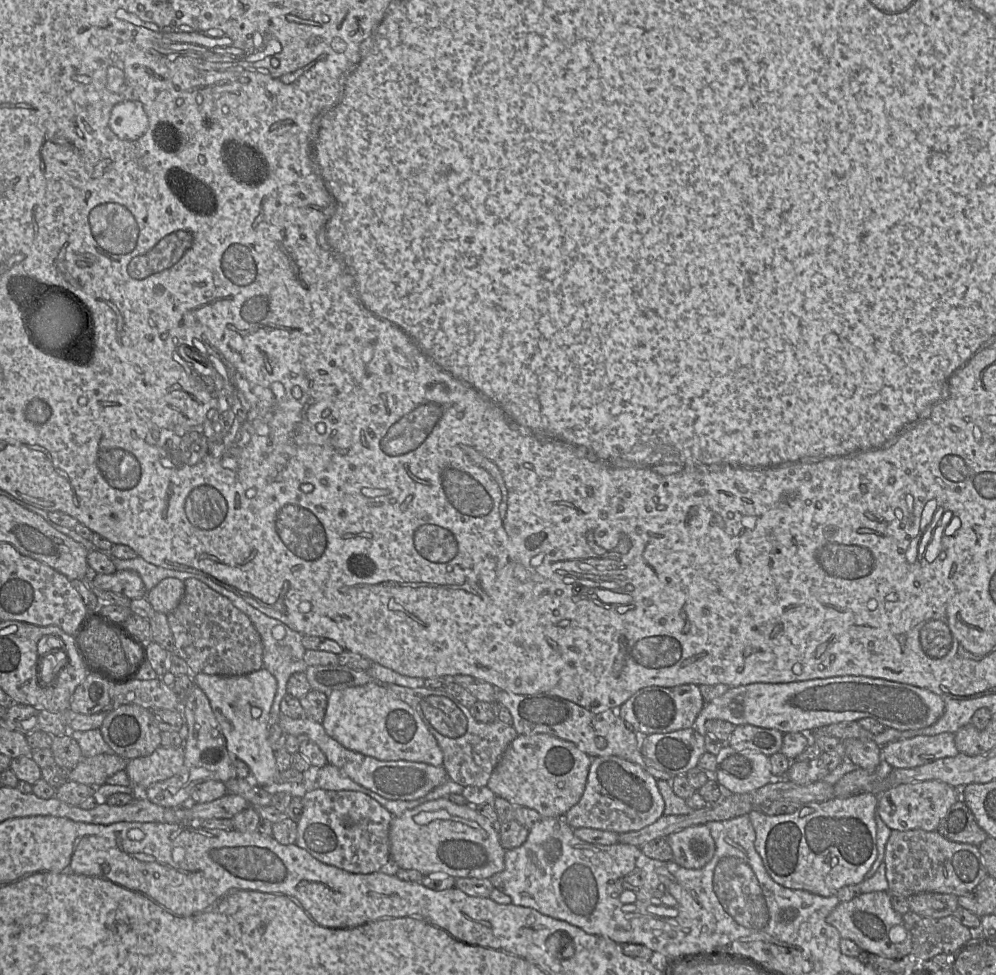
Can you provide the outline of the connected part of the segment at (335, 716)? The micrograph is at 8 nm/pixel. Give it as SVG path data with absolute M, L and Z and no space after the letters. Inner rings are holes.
M371 681L328 694L323 721L326 733L345 748L382 761L406 760L443 765L443 753L417 712L385 687Z

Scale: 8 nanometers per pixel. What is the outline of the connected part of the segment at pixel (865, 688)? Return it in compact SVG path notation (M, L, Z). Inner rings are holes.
M835 676L790 683L752 683L729 688L721 697L705 703L696 718L696 728L707 720L754 725L785 733L812 733L818 728L841 722L872 718L900 731L933 725L943 714L945 701L928 689L866 676Z

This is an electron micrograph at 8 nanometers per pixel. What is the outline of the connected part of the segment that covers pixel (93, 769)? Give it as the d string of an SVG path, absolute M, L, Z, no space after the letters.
M116 753L82 757L78 764L70 770L69 781L92 787L102 786L109 777L118 771L125 770L127 761Z

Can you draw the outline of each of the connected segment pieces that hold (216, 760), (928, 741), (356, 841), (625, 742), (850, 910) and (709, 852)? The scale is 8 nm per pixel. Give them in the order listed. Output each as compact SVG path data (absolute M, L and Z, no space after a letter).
M195 685L189 696L181 702L181 713L188 726L188 735L183 744L184 764L180 771L169 779L152 784L145 791L138 791L152 803L164 808L181 808L188 804L191 802L193 789L205 781L225 783L237 777L220 725L207 696L198 686Z
M950 732L900 739L881 748L882 759L893 769L915 768L958 753L955 735Z
M315 788L304 794L303 812L297 822L296 845L317 860L351 873L378 872L390 860L391 813L359 791Z
M497 690L496 701L508 709L512 716L512 725L518 735L549 734L572 742L591 759L604 756L618 756L638 764L656 780L671 781L672 776L651 766L640 751L640 738L619 716L617 711L607 709L594 713L569 700L549 693L519 695Z
M875 891L861 893L850 901L840 902L839 905L828 915L827 922L834 926L842 938L855 942L862 951L890 959L909 958L912 952L911 930L905 924L903 917L891 904L890 891Z
M706 824L686 827L670 834L666 839L673 852L673 861L687 869L703 868L715 854L715 841Z

